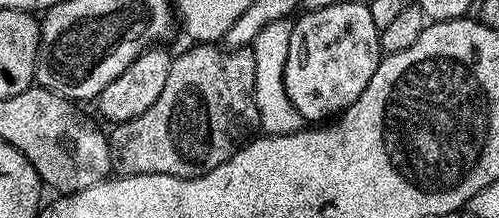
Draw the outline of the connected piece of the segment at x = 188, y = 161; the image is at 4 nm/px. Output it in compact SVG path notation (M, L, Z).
M198 43L194 49L186 49L182 54L175 56L170 63L168 79L156 98L156 103L144 111L144 115L136 115L136 119L117 122L113 126L114 130L109 130L108 140L110 142L110 168L119 177L131 177L132 175L172 175L173 177L199 177L205 173L210 173L220 163L232 159L236 151L241 149L247 141L251 140L259 132L258 112L256 111L256 99L254 98L254 80L256 79L256 59L254 58L253 48L227 49L219 47L214 43Z

